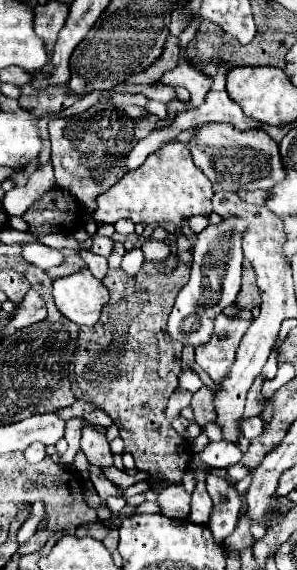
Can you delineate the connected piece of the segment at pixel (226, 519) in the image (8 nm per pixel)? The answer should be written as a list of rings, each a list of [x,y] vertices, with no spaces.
[[[209,476],[207,478],[207,490],[215,504],[209,528],[215,536],[217,546],[223,546],[223,538],[235,530],[239,520],[239,506],[243,506],[243,496],[235,490],[235,486],[227,484],[223,478]]]

